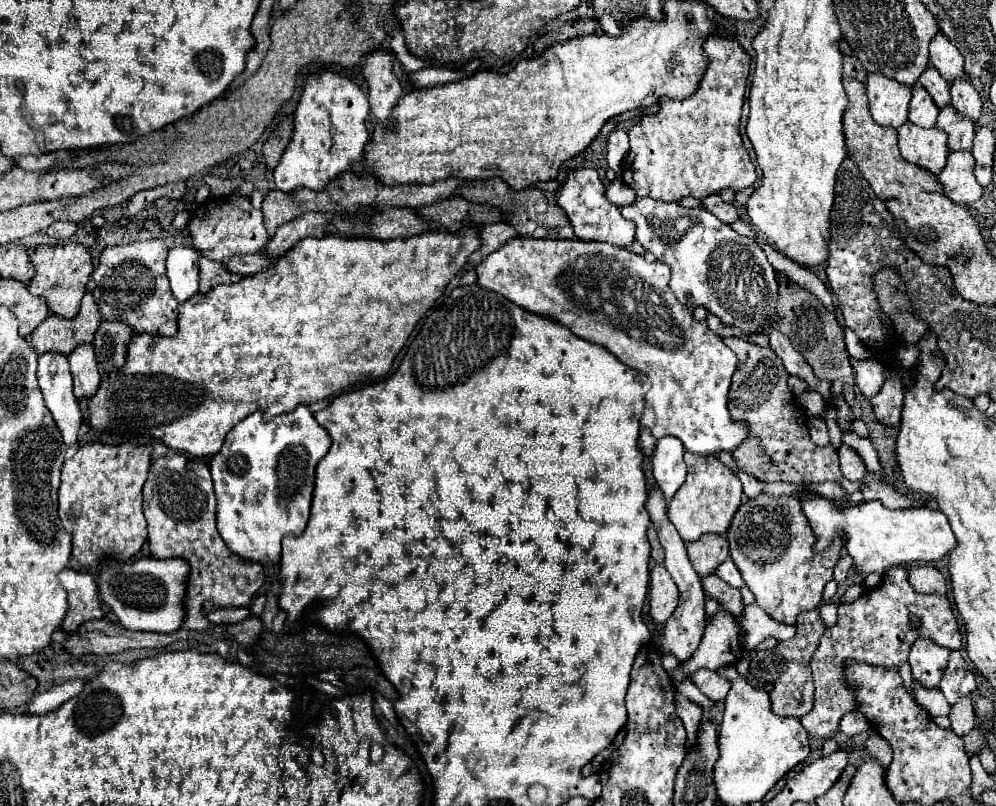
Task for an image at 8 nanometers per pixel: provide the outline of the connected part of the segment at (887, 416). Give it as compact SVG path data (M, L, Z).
M887 378L883 388L869 398L873 414L883 426L899 426L901 408L903 408L903 386L901 378Z

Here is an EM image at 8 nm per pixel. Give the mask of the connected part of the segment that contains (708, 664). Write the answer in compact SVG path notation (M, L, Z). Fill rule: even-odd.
M709 622L699 648L687 662L681 664L683 672L691 676L699 668L717 670L725 664L735 664L743 654L737 634L739 628L735 622Z

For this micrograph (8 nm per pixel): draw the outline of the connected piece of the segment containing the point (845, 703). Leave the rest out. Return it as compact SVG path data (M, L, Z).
M893 566L883 574L883 584L867 590L865 594L861 594L859 600L855 600L853 604L841 604L839 606L839 618L837 624L827 628L825 634L821 636L819 648L815 650L813 658L811 658L811 670L813 670L813 682L817 684L815 690L815 704L813 710L809 714L805 714L801 718L801 724L805 726L805 730L809 732L809 736L815 738L831 738L839 732L839 722L847 712L859 710L857 708L857 698L855 698L855 688L845 680L845 662L851 660L861 660L873 666L883 666L883 668L893 668L897 670L903 662L907 662L907 654L913 646L915 640L919 638L929 638L939 646L945 646L949 650L959 650L961 648L961 632L959 632L959 624L957 618L951 610L951 602L947 596L925 596L925 594L917 594L911 584L907 582L907 570L905 566Z

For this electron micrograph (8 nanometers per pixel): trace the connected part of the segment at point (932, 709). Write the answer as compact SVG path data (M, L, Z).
M913 682L913 690L915 690L917 702L933 718L935 716L949 716L949 702L943 698L943 694L939 690L927 690L927 688L923 688L921 684L915 684L915 682Z

